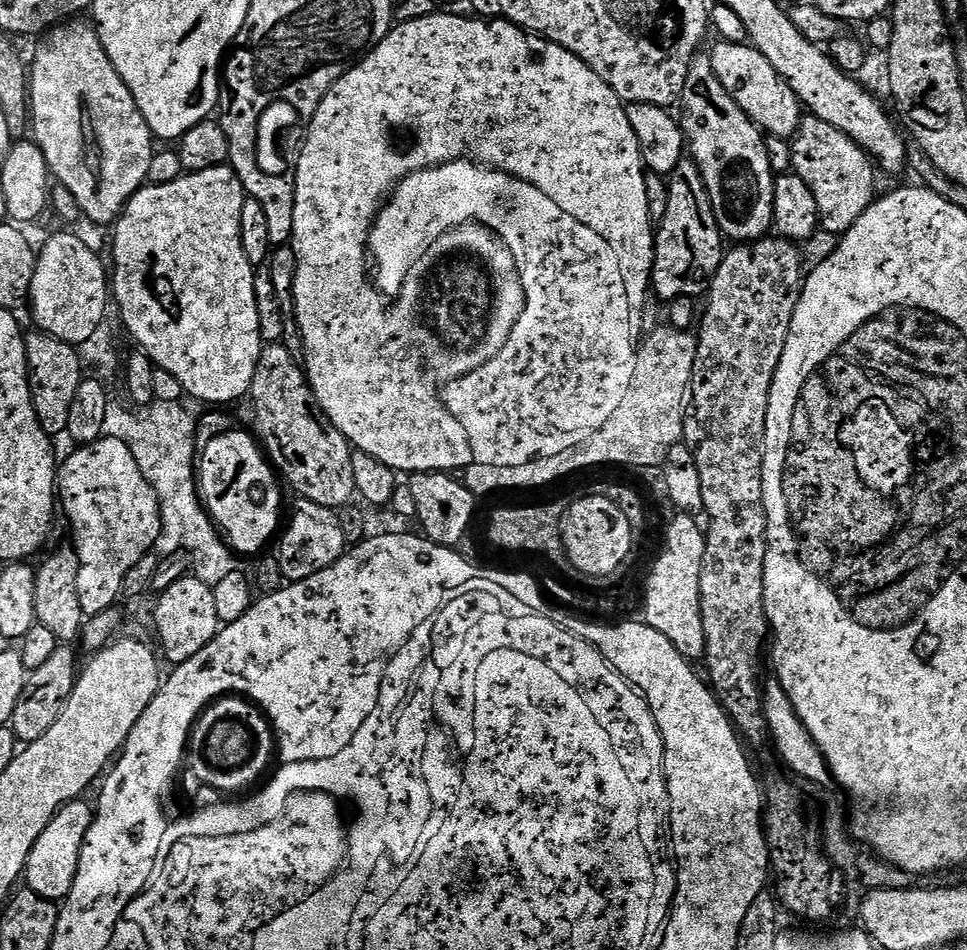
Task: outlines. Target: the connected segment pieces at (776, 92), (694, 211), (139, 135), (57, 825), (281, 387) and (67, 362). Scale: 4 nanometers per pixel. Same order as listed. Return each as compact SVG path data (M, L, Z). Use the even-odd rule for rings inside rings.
M751 43L744 44L720 44L716 49L711 49L712 65L714 74L722 86L742 106L756 127L767 133L768 136L779 136L783 138L795 137L800 130L802 119L802 105L794 94L792 87L766 62L766 58L753 48Z
M685 158L667 177L668 201L666 202L666 214L655 229L656 253L654 254L654 266L652 267L651 291L661 296L664 302L683 296L703 297L712 286L714 274L718 274L718 266L724 260L726 240L722 235L716 215L710 202L710 194L706 190L706 182L702 182L702 174L698 166L691 159Z
M80 22L58 24L39 41L36 61L30 64L30 132L46 158L49 173L74 194L83 219L112 226L124 213L128 199L145 187L154 137L126 82L114 70L95 27L76 23Z
M81 798L64 805L60 809L60 813L52 819L50 826L46 826L46 830L42 830L38 842L34 842L34 846L30 850L30 858L28 865L24 868L23 879L26 881L27 887L33 888L42 898L53 902L63 902L74 886L74 878L78 874L78 858L82 854L84 839L90 830L94 815L93 805L91 803L88 805L86 801L87 799Z
M280 342L269 343L261 350L258 366L254 370L250 393L252 408L256 411L257 433L255 432L255 435L273 469L281 477L288 476L288 484L297 492L297 497L333 510L339 510L345 505L351 505L356 496L354 466L352 465L354 449L348 439L332 425L330 418L321 410L320 404L312 392L312 385L308 383L305 369L301 367L298 360L298 365L296 365L296 360L297 357L294 353Z
M39 330L29 331L25 335L24 345L28 359L28 381L32 387L32 401L38 414L38 422L46 435L53 438L63 437L68 431L70 406L74 402L74 394L78 394L82 379L79 351L73 345Z

